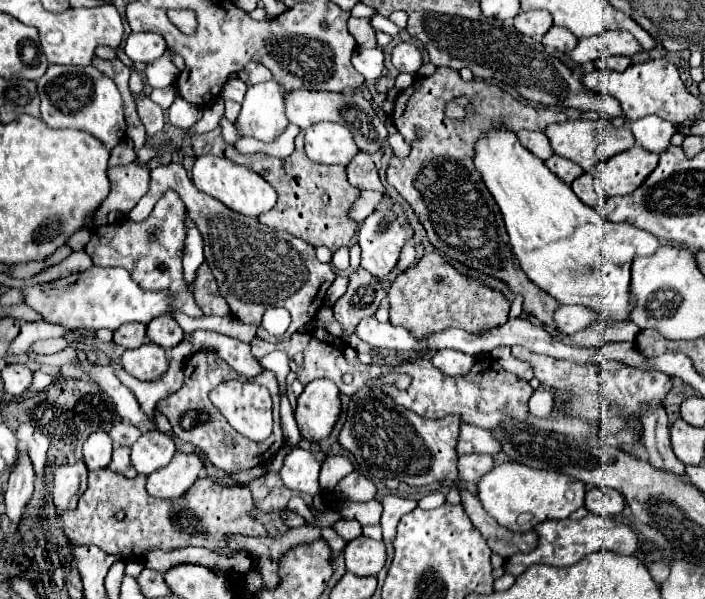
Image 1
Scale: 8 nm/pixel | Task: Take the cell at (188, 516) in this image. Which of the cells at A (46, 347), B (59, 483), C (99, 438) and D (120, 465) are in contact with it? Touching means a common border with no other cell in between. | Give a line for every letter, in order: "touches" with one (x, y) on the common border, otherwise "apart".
A: apart
B: touches (79, 497)
C: touches (97, 469)
D: touches (121, 474)

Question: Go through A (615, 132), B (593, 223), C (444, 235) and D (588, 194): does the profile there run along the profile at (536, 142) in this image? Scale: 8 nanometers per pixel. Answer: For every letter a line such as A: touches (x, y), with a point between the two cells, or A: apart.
A: touches (549, 142)
B: touches (527, 149)
C: touches (531, 130)
D: apart

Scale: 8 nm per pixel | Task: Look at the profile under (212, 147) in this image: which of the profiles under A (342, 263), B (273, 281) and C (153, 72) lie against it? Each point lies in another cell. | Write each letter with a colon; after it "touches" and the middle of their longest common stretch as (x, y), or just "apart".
A: touches (339, 248)
B: touches (286, 232)
C: apart

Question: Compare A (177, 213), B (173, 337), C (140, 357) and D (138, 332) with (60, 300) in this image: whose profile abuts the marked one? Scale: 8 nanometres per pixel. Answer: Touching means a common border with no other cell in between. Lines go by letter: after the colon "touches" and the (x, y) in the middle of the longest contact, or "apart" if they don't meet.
A: touches (135, 279)
B: touches (157, 317)
C: apart
D: touches (130, 322)

